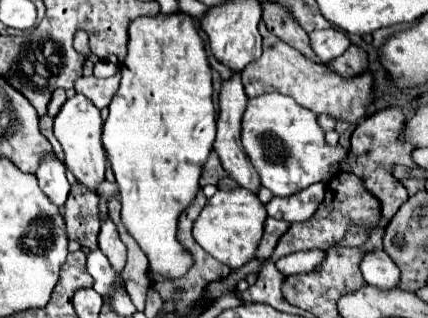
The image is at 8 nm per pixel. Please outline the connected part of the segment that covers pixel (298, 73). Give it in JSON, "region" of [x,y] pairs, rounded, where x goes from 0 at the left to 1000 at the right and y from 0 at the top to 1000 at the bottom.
{"region":[[[614,66],[605,72],[605,104],[614,116],[614,167],[600,192],[582,198],[563,223],[563,261],[572,274],[577,305],[605,305],[619,286],[647,286],[647,292],[685,305],[699,330],[736,349],[741,362],[769,355],[773,368],[797,374],[797,381],[815,381],[815,387],[843,381],[857,330],[867,324],[867,286],[871,286],[867,230],[801,255],[769,211],[731,198],[727,186],[717,186],[713,173],[689,160],[685,148],[675,148],[657,123],[643,123],[643,110],[633,110],[624,97]]]}

